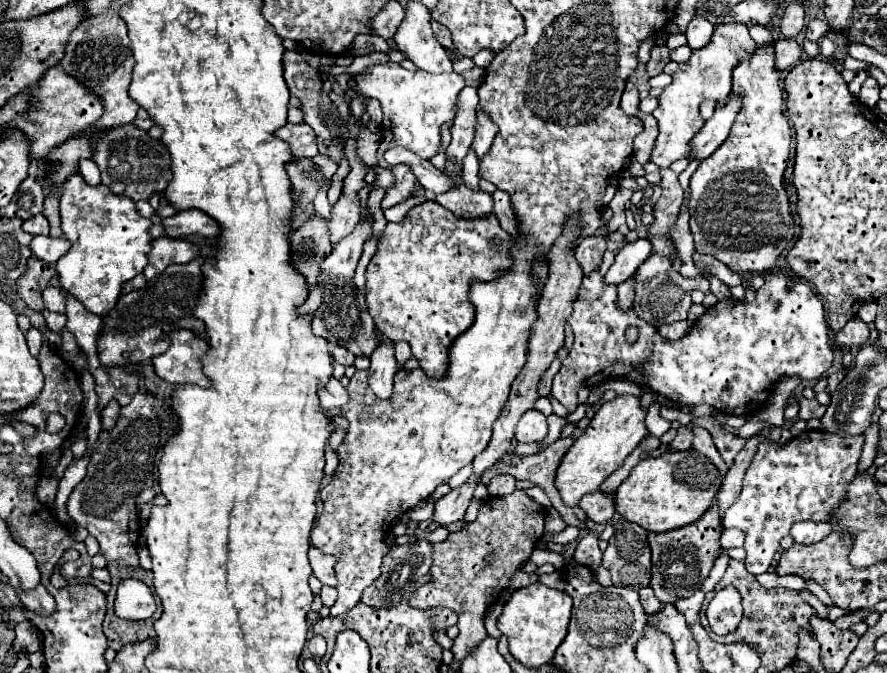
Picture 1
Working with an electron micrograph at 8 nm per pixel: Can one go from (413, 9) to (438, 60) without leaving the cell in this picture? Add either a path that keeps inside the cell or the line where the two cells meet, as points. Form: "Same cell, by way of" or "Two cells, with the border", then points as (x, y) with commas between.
Same cell, by way of (422, 48)

